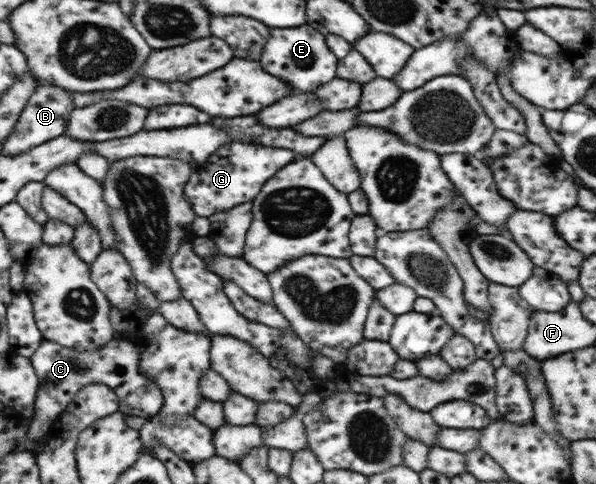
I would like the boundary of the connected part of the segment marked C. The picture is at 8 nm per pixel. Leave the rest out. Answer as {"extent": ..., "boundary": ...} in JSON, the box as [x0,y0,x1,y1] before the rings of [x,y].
{"extent":[24,338,163,452],"boundary":[[[113,338],[106,346],[100,347],[99,350],[95,351],[75,351],[53,341],[41,341],[41,344],[30,358],[34,373],[39,379],[39,391],[35,403],[35,415],[31,418],[31,423],[28,425],[24,451],[35,452],[38,449],[38,444],[42,439],[50,435],[49,429],[54,421],[74,402],[83,386],[104,384],[107,387],[111,387],[117,393],[119,401],[121,401],[121,412],[124,415],[147,419],[159,413],[159,410],[163,408],[163,395],[161,389],[159,389],[160,387],[155,385],[153,381],[149,381],[142,374],[142,371],[139,371],[139,363],[142,362],[142,351],[143,348],[140,343],[136,344],[120,338]]]}

